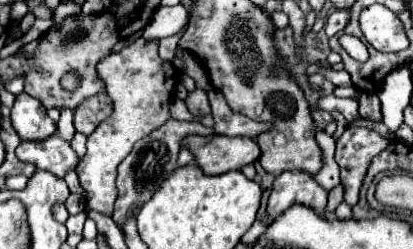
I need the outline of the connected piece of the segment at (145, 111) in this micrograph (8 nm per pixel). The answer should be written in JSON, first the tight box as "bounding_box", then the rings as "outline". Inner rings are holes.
{"bounding_box":[76,38,178,216],"outline":[[[138,38],[136,42],[124,46],[118,54],[110,54],[98,62],[98,76],[106,84],[106,92],[114,102],[114,112],[108,120],[96,126],[88,136],[86,154],[80,160],[76,174],[82,188],[86,190],[88,206],[100,214],[112,216],[114,202],[118,196],[116,188],[116,168],[132,152],[132,146],[148,136],[148,132],[160,128],[170,120],[170,100],[178,82],[178,70],[174,64],[164,66],[164,60],[158,56],[158,40]]]}

